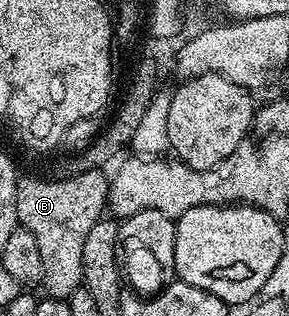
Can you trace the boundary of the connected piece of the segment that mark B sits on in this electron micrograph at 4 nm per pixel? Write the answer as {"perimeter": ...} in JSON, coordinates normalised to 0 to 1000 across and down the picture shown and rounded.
{"perimeter":[[[294,538],[246,563],[166,563],[135,557],[135,563],[66,560],[62,592],[55,595],[55,684],[62,687],[62,712],[97,722],[97,734],[111,734],[111,747],[125,747],[125,775],[138,785],[138,813],[152,835],[152,873],[145,877],[142,915],[156,921],[170,940],[239,946],[249,924],[263,924],[284,902],[284,851],[291,848],[291,747],[304,747],[304,731],[318,725],[318,709],[332,709],[349,696],[374,665],[374,630],[381,620],[381,582],[353,538]]]}

